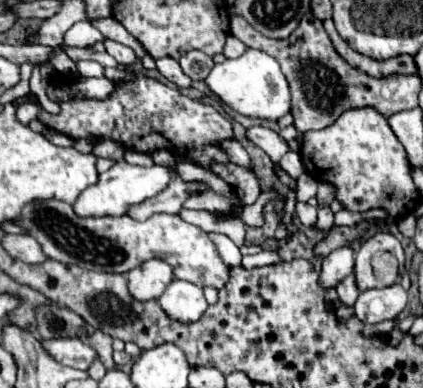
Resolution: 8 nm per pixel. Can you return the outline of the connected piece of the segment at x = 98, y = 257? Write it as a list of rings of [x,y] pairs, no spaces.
[[[44,200],[24,206],[16,224],[30,230],[30,236],[42,244],[48,258],[64,264],[76,264],[86,270],[124,274],[146,260],[160,258],[174,268],[176,280],[188,280],[200,288],[212,286],[216,290],[226,284],[230,272],[208,234],[198,226],[184,222],[178,214],[154,214],[144,222],[132,220],[126,214],[118,218],[80,218],[72,212],[70,204]]]

